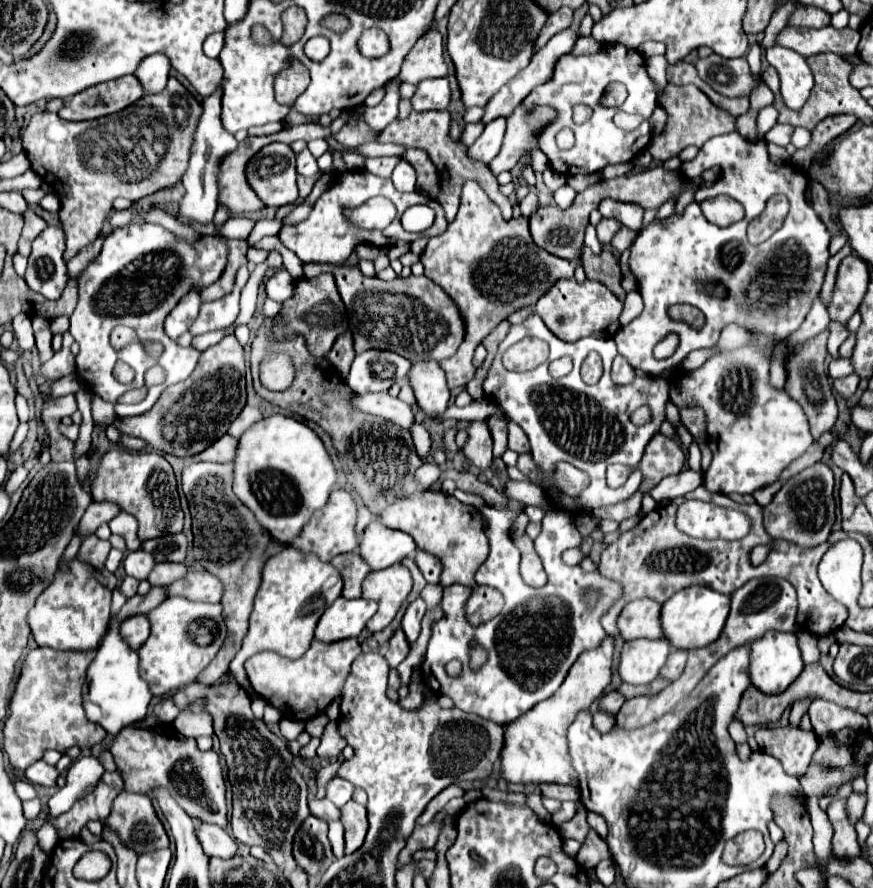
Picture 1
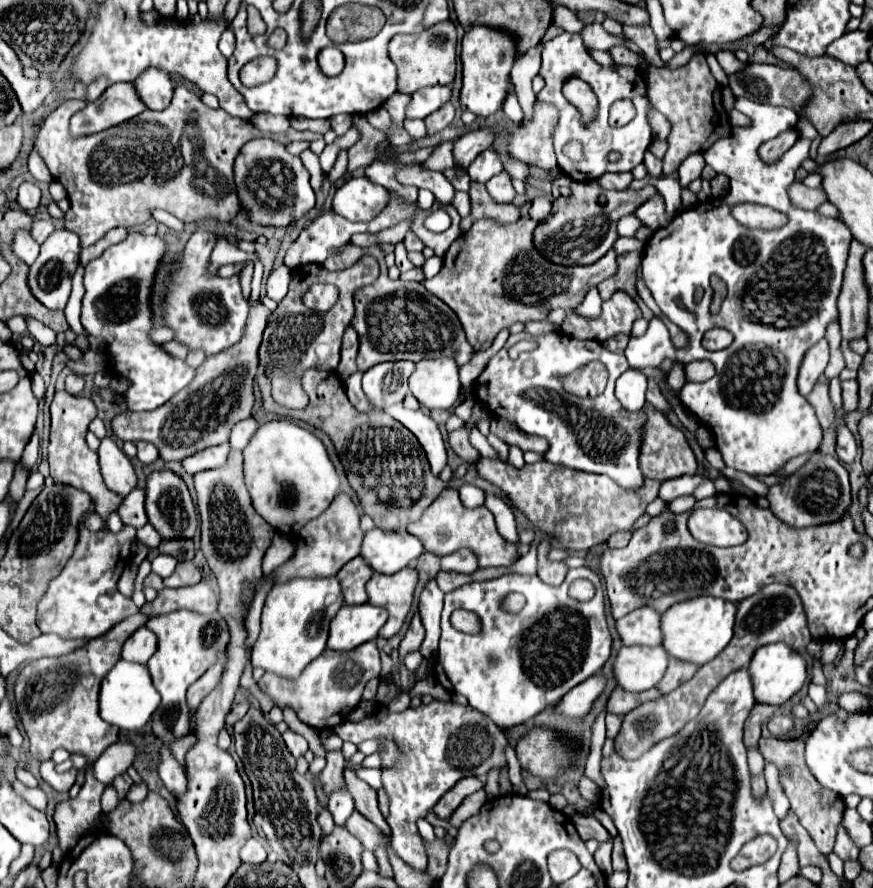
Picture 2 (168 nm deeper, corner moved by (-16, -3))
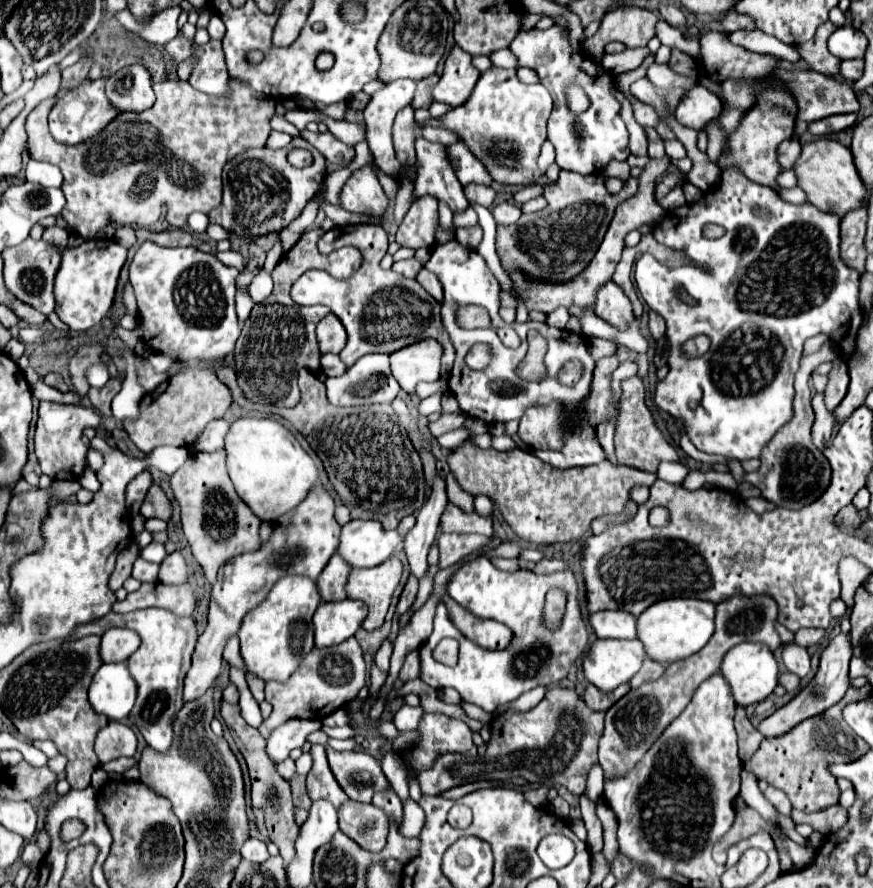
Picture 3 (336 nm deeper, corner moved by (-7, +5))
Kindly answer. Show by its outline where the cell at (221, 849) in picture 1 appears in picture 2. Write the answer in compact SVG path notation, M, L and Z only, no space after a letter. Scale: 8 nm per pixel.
M248 839L248 843L240 851L240 859L250 865L260 865L266 861L266 849L258 839Z

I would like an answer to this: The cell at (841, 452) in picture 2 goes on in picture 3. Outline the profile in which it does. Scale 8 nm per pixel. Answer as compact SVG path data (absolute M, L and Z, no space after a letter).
M815 393L813 397L813 409L815 409L815 425L813 425L813 441L819 449L827 447L827 441L833 437L835 429L835 417L823 403L823 393Z

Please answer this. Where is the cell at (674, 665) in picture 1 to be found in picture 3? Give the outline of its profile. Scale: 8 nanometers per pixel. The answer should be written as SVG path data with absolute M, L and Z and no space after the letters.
M647 659L647 661L643 663L641 671L639 671L639 673L637 673L637 675L631 679L631 687L639 687L641 683L655 681L655 679L659 679L659 677L663 675L663 671L665 671L665 665L663 665L663 663Z

